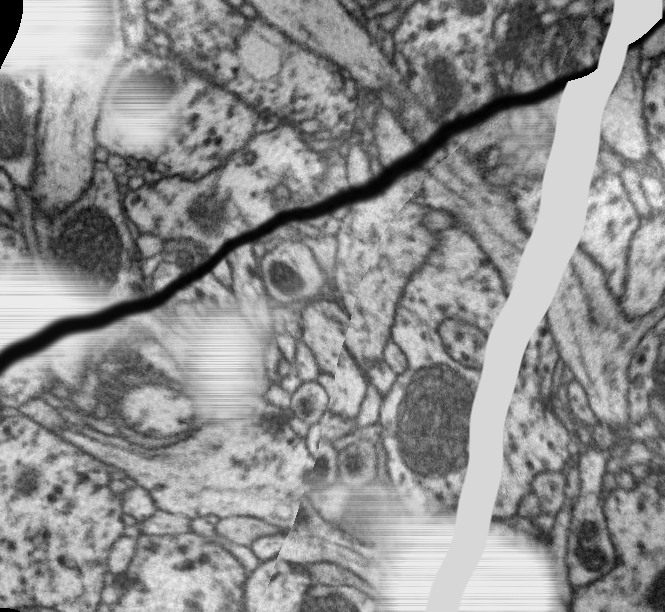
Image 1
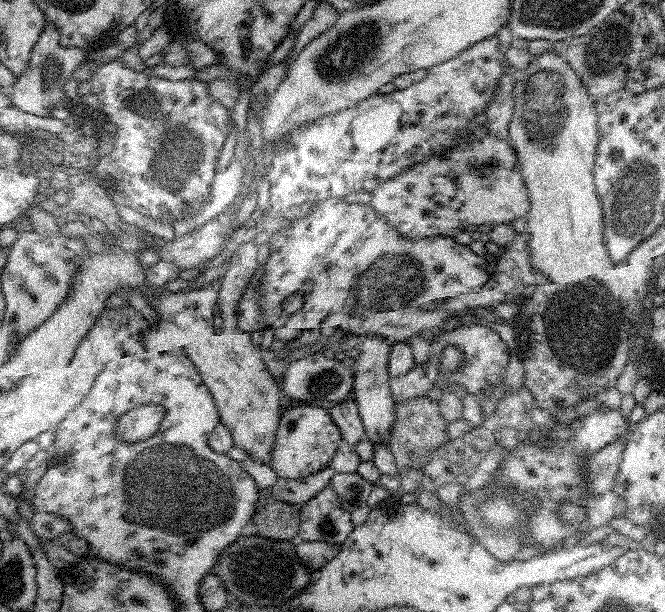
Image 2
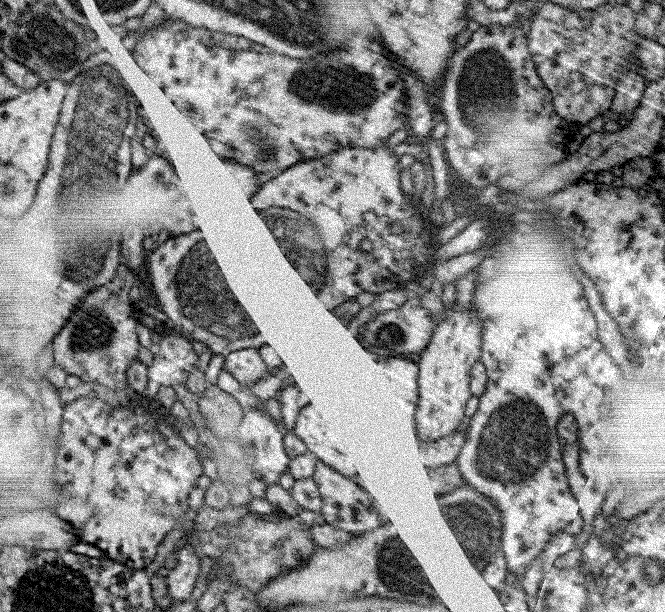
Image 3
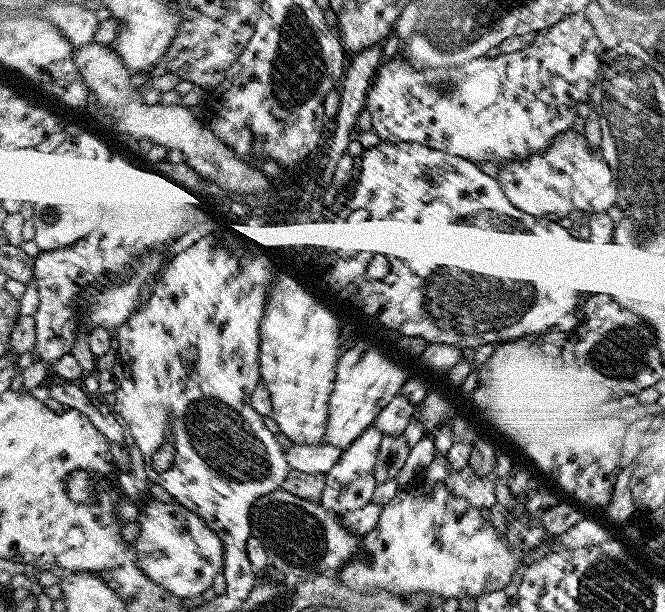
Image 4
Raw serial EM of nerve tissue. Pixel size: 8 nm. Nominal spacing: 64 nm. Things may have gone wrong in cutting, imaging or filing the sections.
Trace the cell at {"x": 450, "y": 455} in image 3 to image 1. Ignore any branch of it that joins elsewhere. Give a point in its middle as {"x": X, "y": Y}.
{"x": 331, "y": 428}

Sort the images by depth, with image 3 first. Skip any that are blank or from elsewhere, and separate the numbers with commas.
3, 4, 2, 1

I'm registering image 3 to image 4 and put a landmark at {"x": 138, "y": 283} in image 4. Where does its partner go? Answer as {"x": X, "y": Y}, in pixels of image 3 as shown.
{"x": 614, "y": 321}

